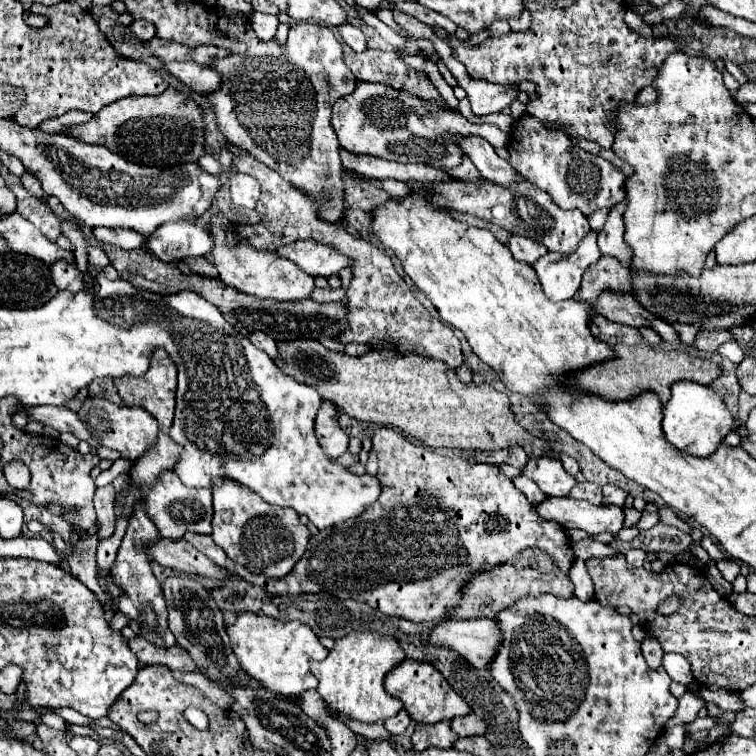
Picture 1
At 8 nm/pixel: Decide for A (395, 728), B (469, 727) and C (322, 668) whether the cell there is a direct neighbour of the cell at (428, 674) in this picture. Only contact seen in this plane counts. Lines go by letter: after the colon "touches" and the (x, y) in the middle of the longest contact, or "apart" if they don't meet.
A: touches (407, 713)
B: touches (460, 715)
C: touches (387, 690)

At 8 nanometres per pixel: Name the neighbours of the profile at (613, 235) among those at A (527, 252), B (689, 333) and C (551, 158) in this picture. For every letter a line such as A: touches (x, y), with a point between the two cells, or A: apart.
A: apart
B: apart
C: touches (618, 202)

